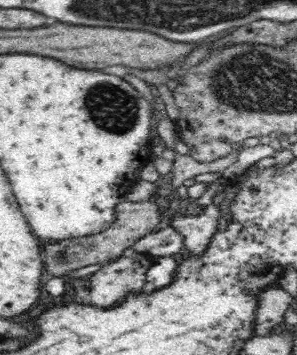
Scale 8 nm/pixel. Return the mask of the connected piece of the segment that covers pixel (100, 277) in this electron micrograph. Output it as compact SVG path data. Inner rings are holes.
M132 246L127 247L117 258L88 272L88 290L95 306L109 306L121 300L129 291L142 291L145 271L153 262L153 257L138 253Z

